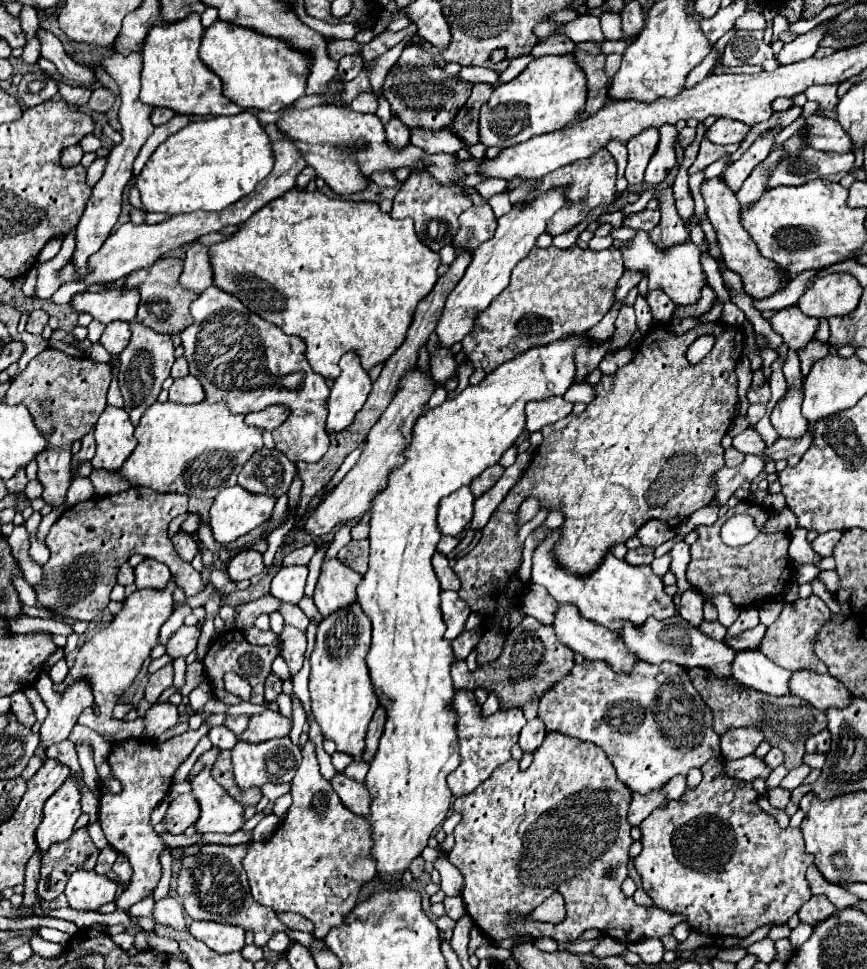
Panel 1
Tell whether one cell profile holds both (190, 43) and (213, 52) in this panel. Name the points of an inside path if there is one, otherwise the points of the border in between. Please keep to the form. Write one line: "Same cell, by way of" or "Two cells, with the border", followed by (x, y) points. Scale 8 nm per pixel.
Two cells, with the border (205, 28), (199, 50), (200, 59), (203, 59), (204, 63), (222, 80), (223, 94), (232, 103), (239, 105), (245, 110)

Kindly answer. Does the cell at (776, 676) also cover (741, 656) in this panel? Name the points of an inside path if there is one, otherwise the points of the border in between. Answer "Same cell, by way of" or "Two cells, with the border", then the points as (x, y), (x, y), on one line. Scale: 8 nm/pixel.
Same cell, by way of (750, 661)

